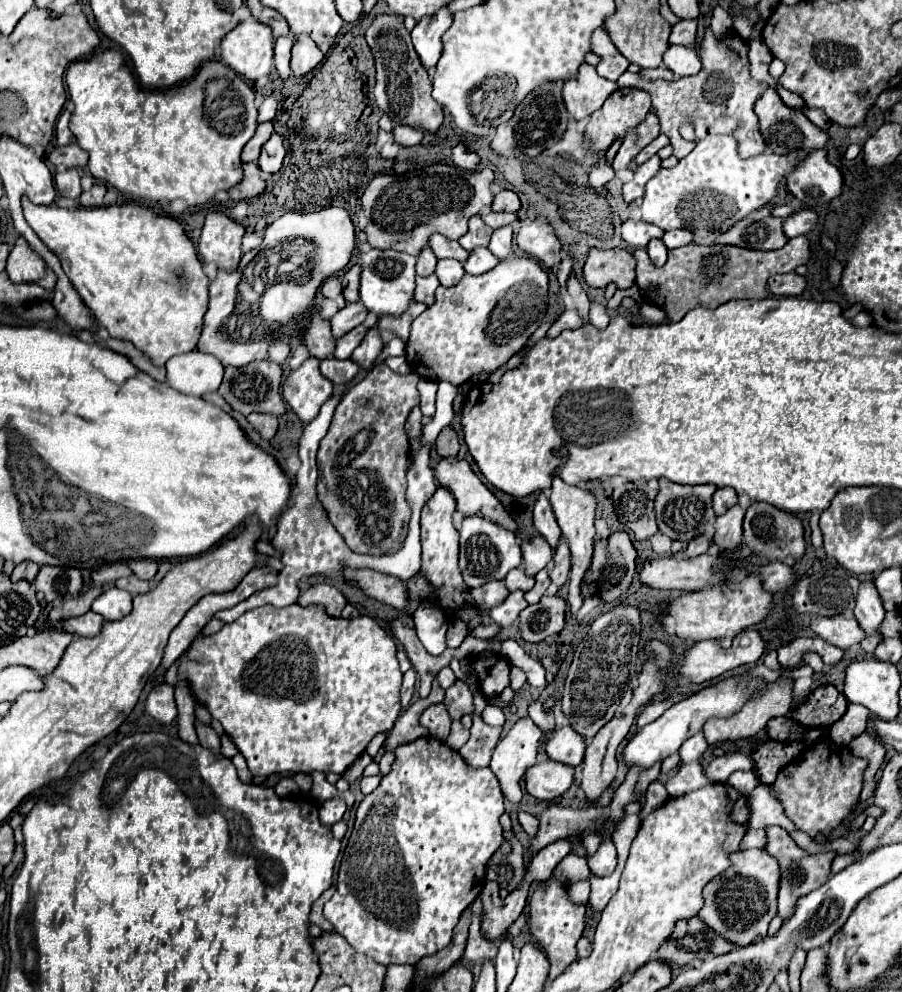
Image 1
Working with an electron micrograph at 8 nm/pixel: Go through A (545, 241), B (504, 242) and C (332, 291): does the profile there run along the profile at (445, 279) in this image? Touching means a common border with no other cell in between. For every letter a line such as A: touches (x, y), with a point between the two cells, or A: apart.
A: apart
B: apart
C: apart

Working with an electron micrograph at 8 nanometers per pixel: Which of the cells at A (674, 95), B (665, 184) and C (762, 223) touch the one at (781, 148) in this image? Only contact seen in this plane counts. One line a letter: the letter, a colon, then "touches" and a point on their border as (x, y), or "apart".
A: touches (758, 119)
B: touches (773, 152)
C: apart

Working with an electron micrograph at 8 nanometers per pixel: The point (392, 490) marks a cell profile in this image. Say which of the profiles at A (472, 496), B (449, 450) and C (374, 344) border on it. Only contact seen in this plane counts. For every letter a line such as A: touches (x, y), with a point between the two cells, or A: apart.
A: apart
B: apart
C: touches (369, 368)

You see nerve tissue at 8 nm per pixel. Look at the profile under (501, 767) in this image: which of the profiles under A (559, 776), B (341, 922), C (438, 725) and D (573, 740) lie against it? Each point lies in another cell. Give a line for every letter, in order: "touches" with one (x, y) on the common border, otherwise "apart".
A: touches (522, 775)
B: touches (498, 782)
C: apart
D: touches (547, 738)

